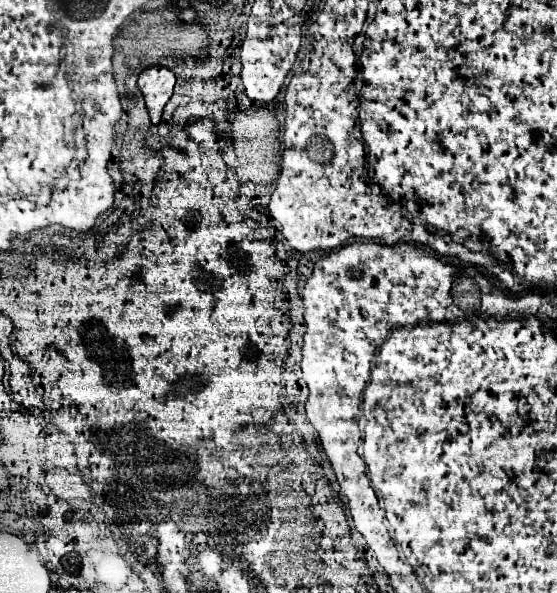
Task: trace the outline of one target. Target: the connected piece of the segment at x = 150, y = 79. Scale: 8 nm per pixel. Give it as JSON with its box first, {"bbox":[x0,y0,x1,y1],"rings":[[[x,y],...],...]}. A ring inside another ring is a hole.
{"bbox":[138,66,176,124],"rings":[[[150,66],[140,72],[138,88],[146,100],[146,108],[148,108],[152,124],[160,122],[162,108],[172,96],[174,82],[176,82],[174,74],[164,66]]]}

